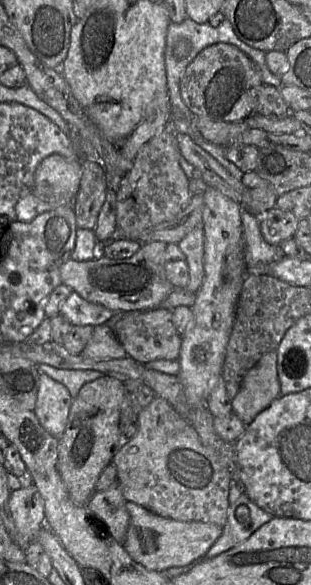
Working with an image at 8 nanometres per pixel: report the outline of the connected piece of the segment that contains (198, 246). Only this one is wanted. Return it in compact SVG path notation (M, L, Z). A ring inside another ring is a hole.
M198 227L188 233L178 243L179 248L185 254L189 267L189 282L186 290L197 293L200 289L204 275L204 231Z

